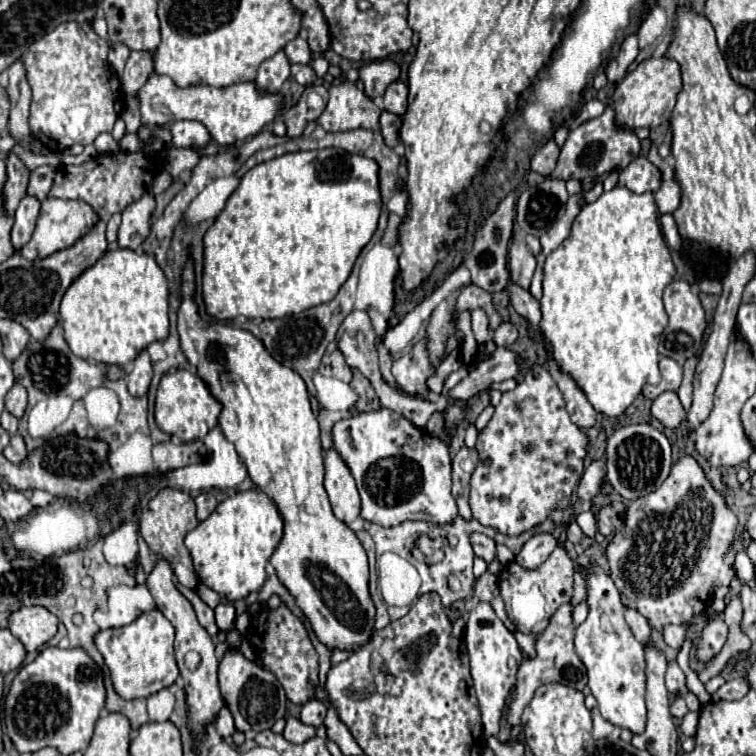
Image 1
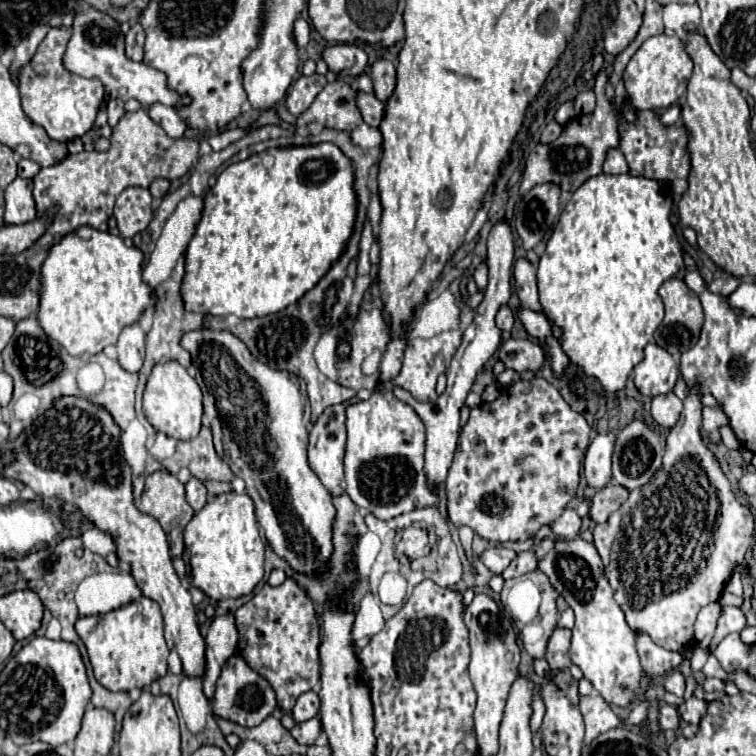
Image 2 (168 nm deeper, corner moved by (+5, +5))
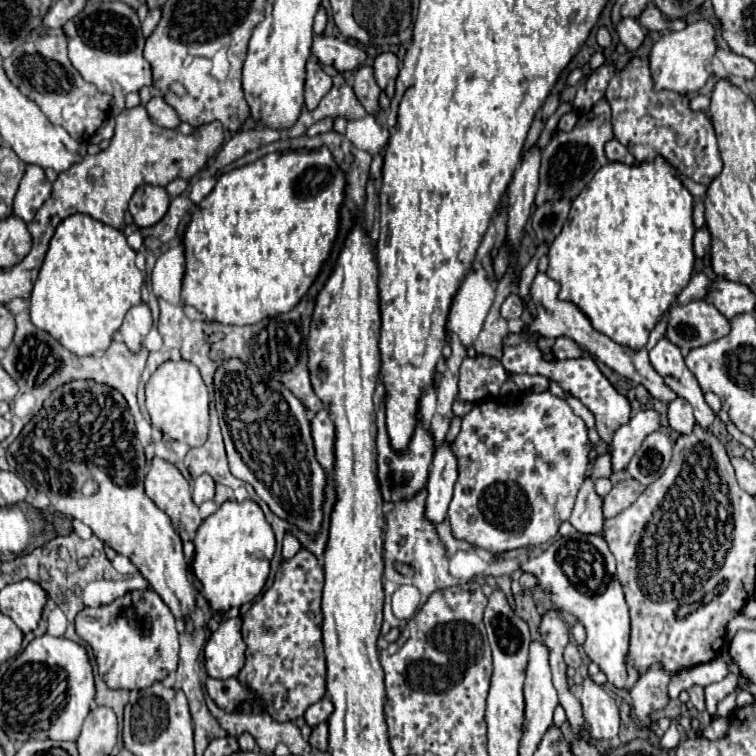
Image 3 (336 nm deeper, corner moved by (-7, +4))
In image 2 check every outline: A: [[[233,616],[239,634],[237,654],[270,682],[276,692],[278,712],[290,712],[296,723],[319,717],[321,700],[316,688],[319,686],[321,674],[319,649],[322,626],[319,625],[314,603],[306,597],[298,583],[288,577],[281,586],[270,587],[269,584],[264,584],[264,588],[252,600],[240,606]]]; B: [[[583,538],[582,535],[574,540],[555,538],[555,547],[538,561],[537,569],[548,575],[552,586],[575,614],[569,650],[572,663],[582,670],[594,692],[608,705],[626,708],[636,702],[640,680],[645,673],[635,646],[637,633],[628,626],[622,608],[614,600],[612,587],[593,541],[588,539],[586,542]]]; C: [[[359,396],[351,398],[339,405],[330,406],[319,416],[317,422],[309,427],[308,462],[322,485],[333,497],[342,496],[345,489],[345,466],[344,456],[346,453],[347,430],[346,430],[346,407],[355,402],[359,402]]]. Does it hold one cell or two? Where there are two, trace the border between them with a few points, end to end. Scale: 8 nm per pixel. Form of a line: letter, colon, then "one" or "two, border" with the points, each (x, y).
A: two, border (315, 690), (305, 691), (295, 701), (290, 711)
B: one
C: one

